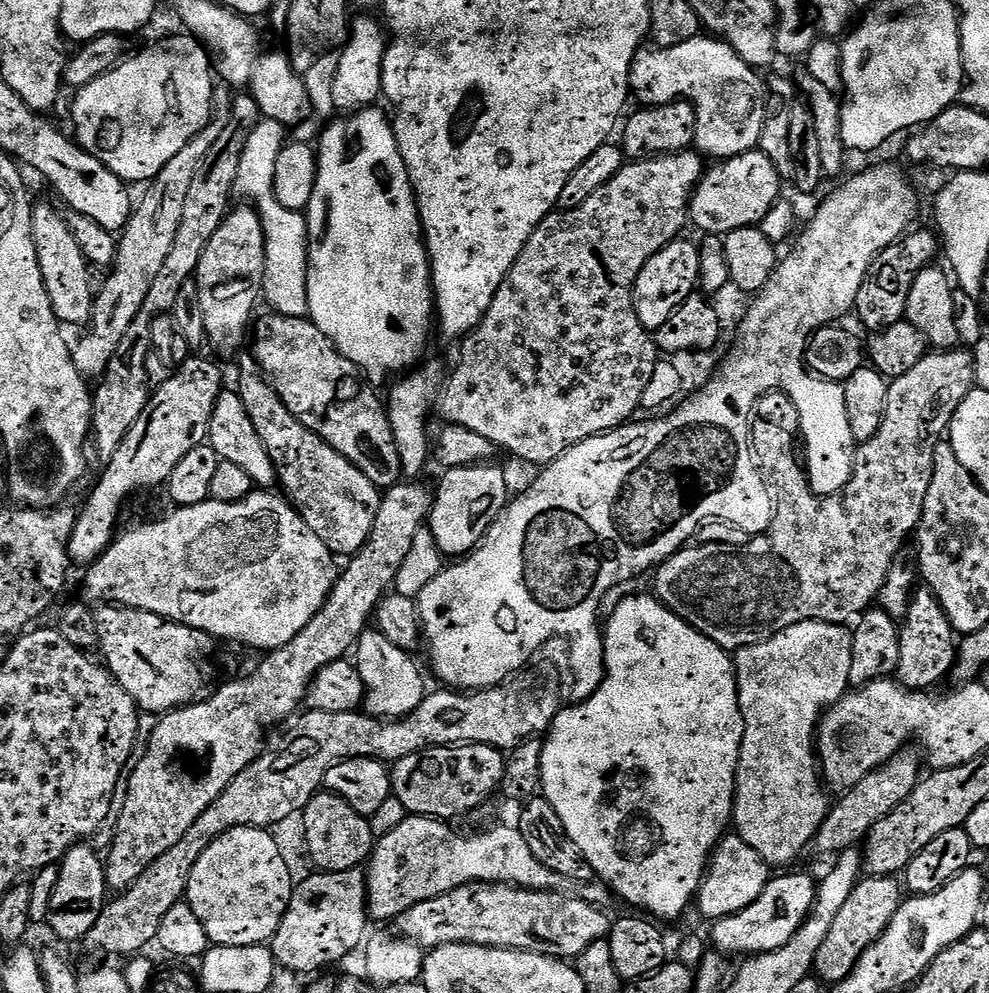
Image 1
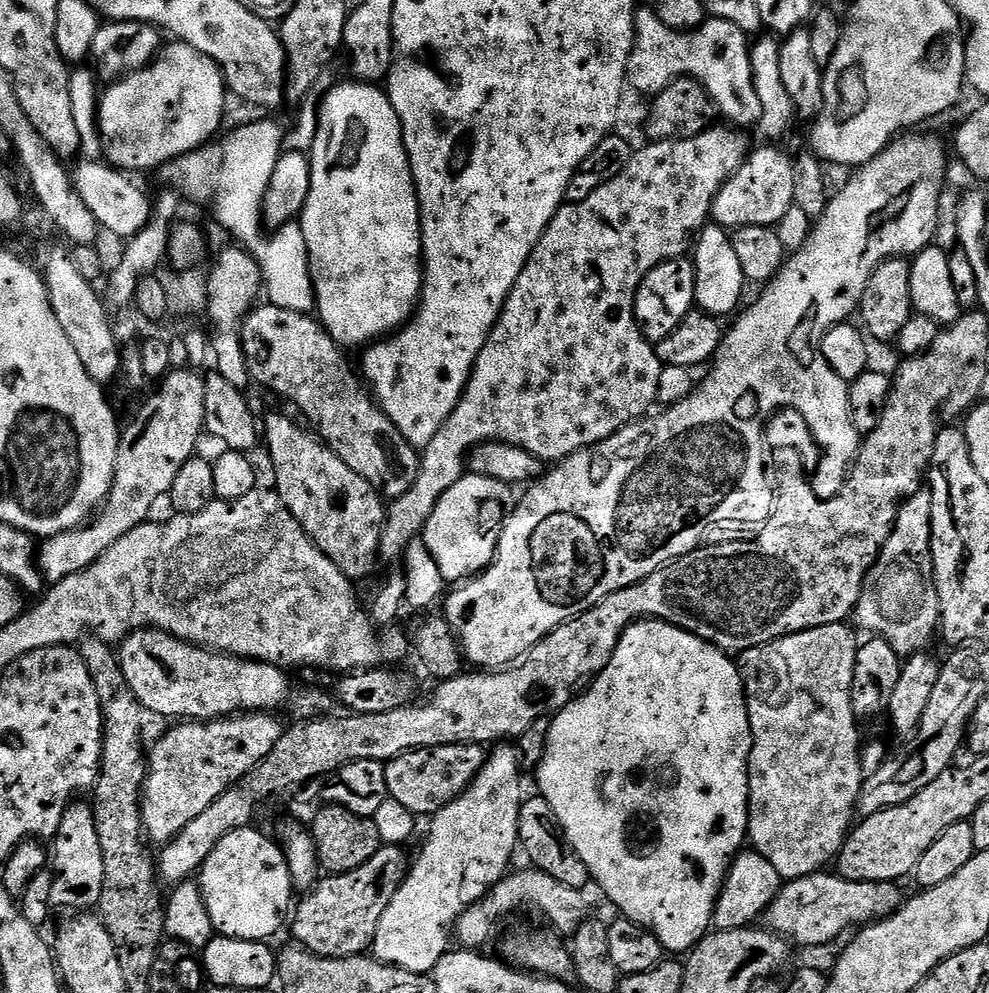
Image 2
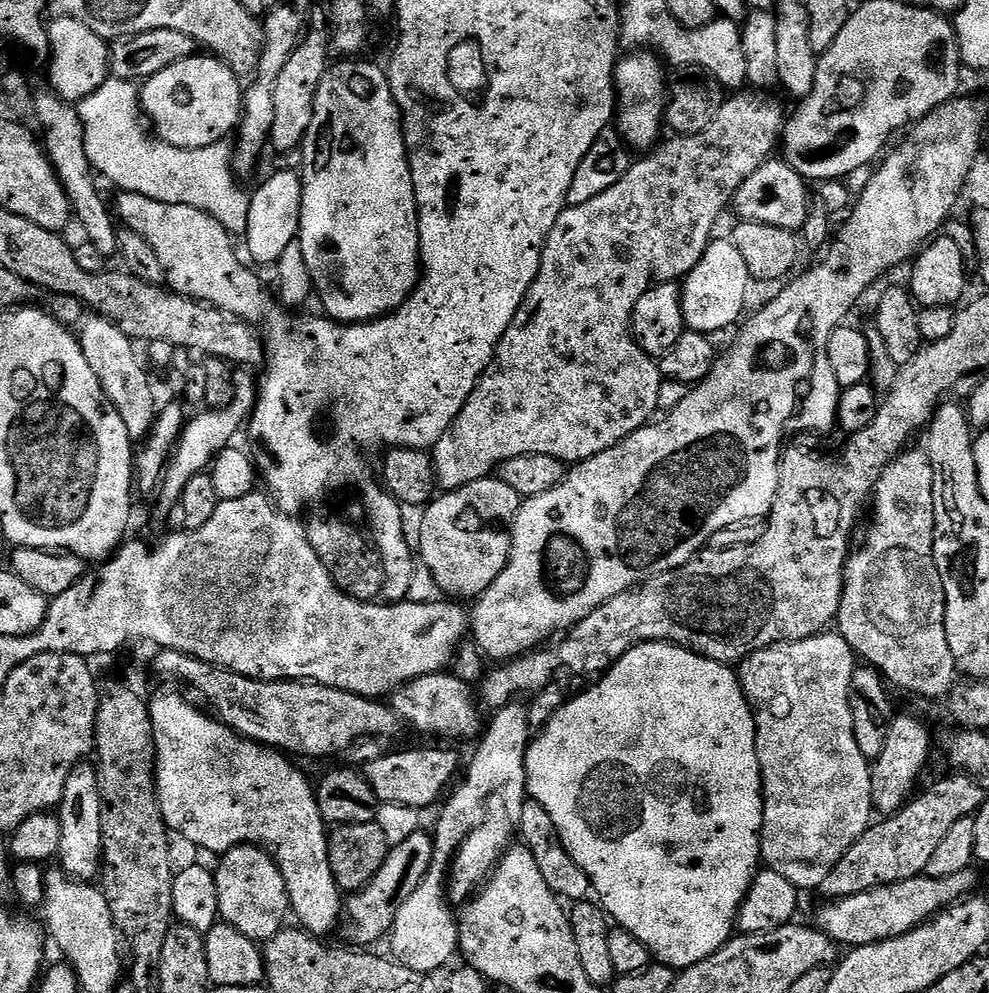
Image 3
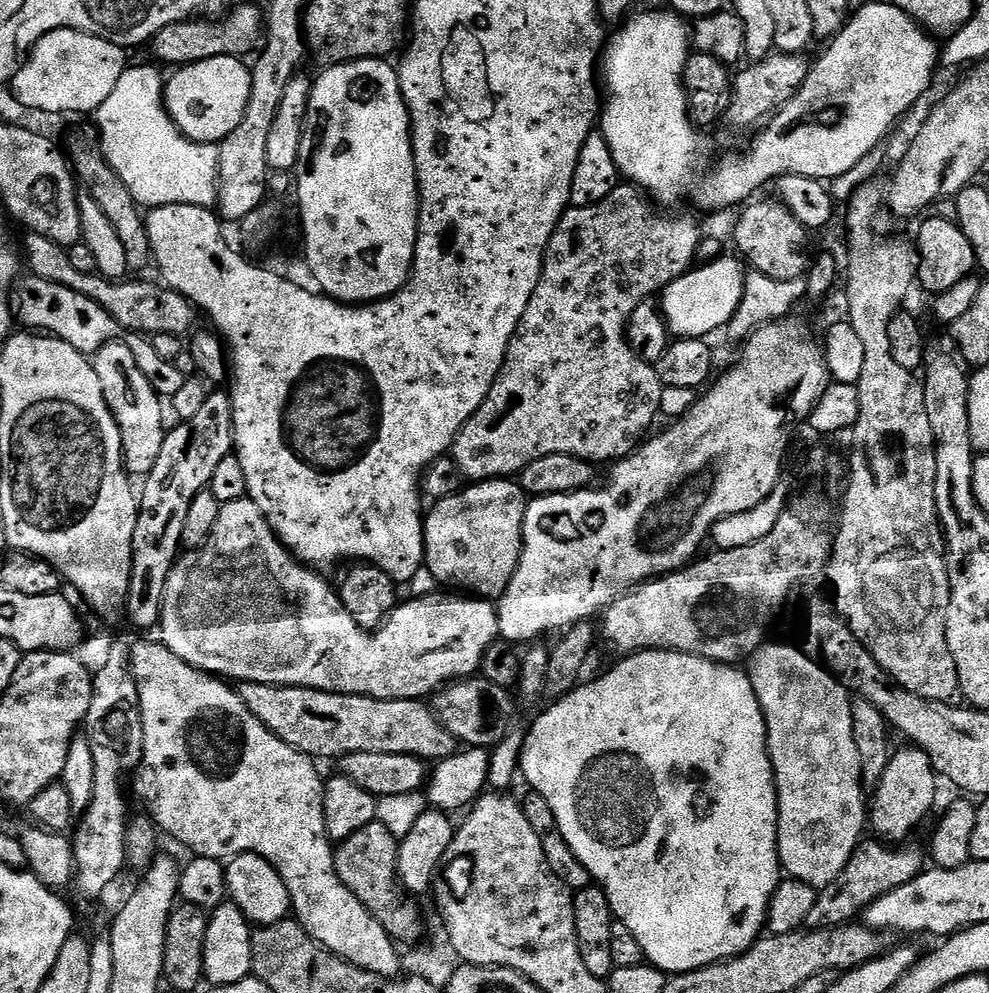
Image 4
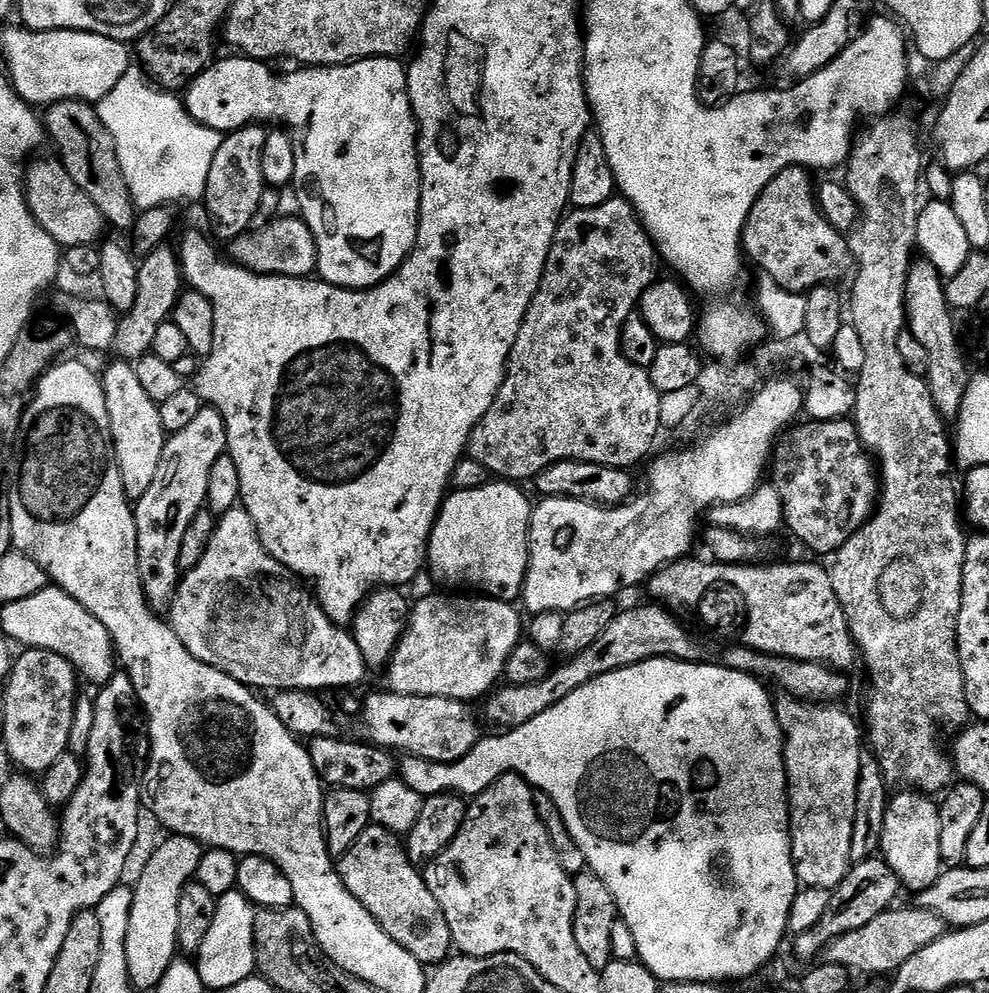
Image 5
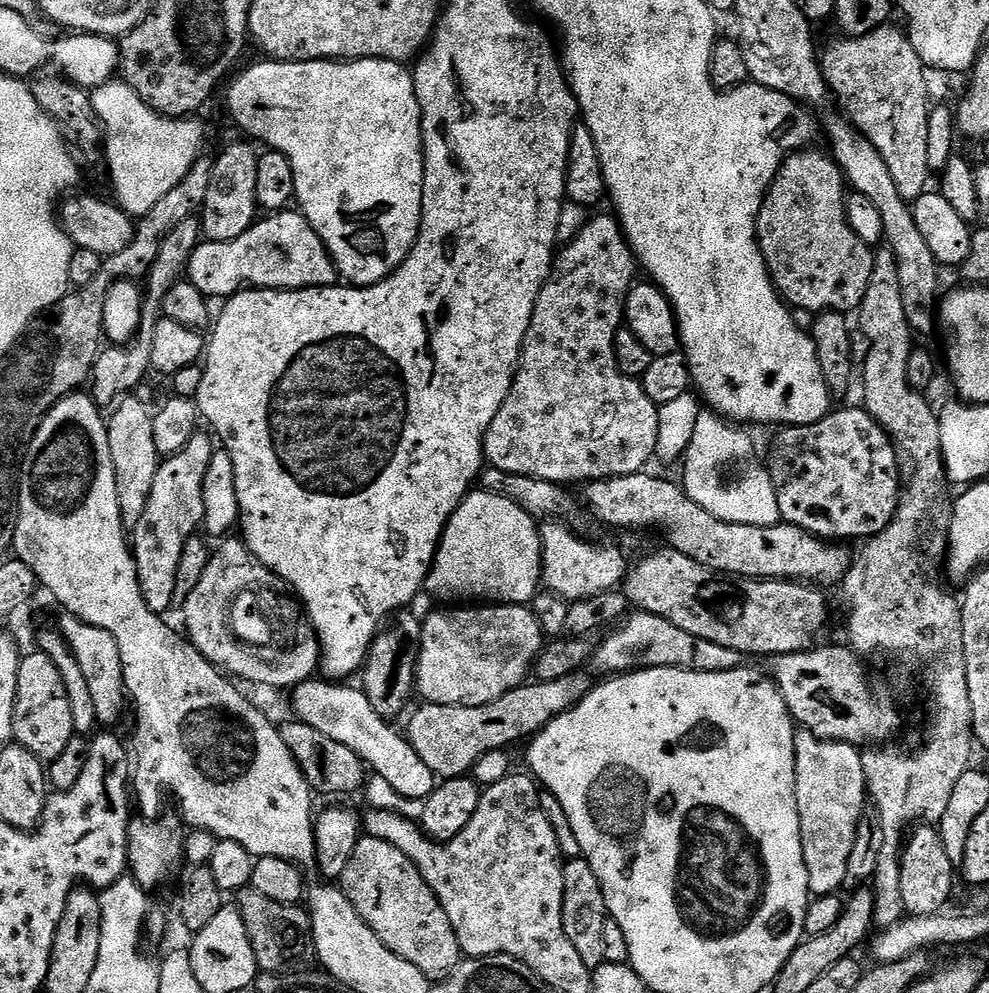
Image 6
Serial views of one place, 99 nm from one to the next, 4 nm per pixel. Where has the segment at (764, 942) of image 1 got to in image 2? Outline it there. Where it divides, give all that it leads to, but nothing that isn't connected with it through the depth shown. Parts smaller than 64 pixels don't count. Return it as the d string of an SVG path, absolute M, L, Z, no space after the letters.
M821 870L787 881L768 907L766 924L793 945L820 948L823 944L834 943L843 932L851 933L895 914L906 899L905 893L900 893L900 887L896 882L850 882L839 874Z

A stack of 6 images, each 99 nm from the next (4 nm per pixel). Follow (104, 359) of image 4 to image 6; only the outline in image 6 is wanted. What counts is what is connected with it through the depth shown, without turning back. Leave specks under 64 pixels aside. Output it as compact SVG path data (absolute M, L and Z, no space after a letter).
M136 394L121 396L111 405L110 415L107 417L110 458L114 462L114 482L118 482L118 510L124 527L128 530L138 526L138 518L142 518L146 502L150 502L154 474L158 474L162 463L160 451L154 446L153 413L150 408L148 412L147 406L138 397Z

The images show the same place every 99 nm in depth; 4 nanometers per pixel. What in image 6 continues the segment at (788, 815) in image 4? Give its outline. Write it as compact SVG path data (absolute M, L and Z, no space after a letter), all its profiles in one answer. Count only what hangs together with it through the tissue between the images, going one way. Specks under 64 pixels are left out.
M800 730L796 733L794 750L802 858L806 858L812 896L830 896L846 885L846 866L850 862L850 850L854 850L854 834L866 811L868 783L864 780L861 749L847 742L823 740L813 732Z

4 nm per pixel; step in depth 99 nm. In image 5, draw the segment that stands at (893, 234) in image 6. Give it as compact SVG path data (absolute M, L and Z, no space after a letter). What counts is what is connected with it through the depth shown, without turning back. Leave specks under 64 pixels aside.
M923 258L917 259L906 278L904 319L907 331L912 332L914 338L918 338L918 342L930 358L930 370L926 377L930 398L934 400L934 406L940 417L952 422L960 414L970 371L968 372L968 364L964 361L964 348L960 345L960 336L956 333L955 318L957 317L944 293L945 283L945 277L934 270L930 261Z

